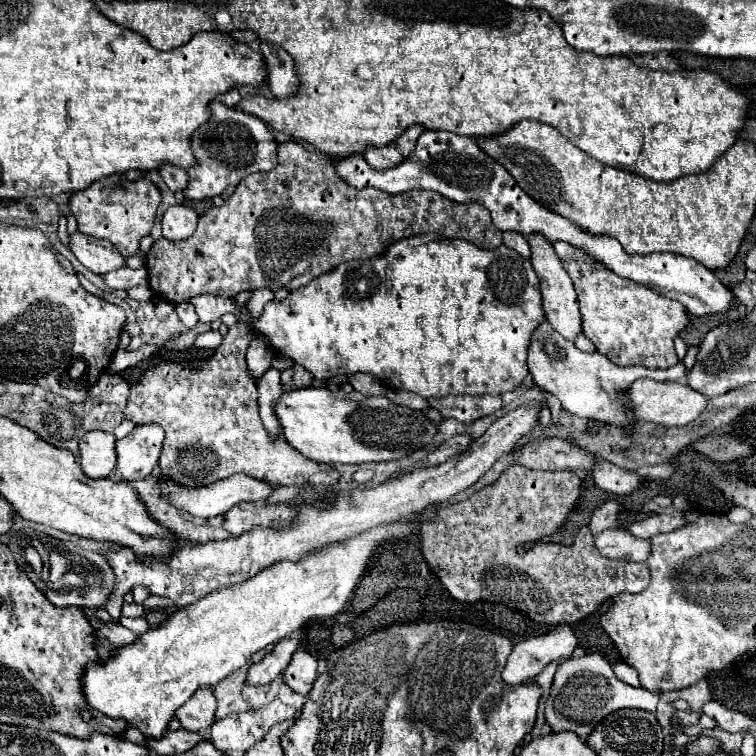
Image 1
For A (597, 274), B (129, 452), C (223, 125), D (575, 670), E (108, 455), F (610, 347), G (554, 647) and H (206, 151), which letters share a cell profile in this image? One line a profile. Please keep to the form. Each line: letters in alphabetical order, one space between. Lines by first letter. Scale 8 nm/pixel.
A F
B
C H
D
E
G

